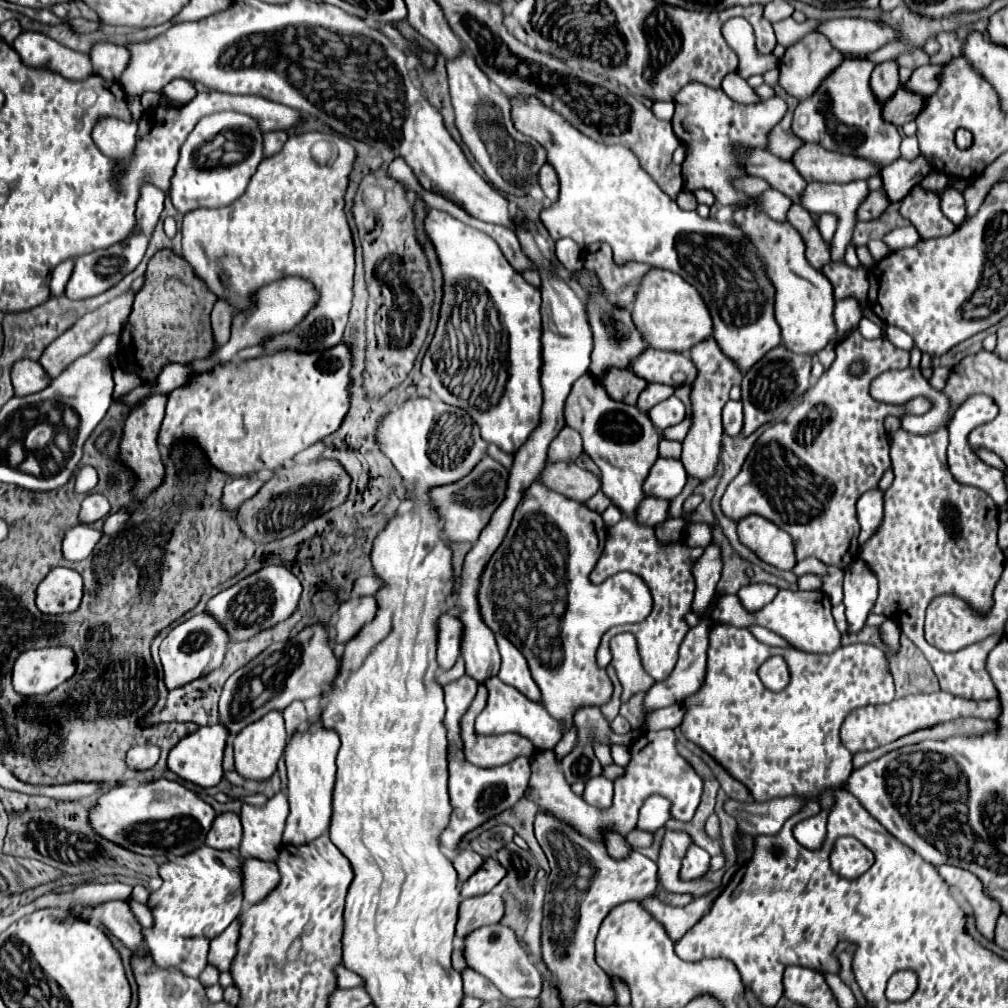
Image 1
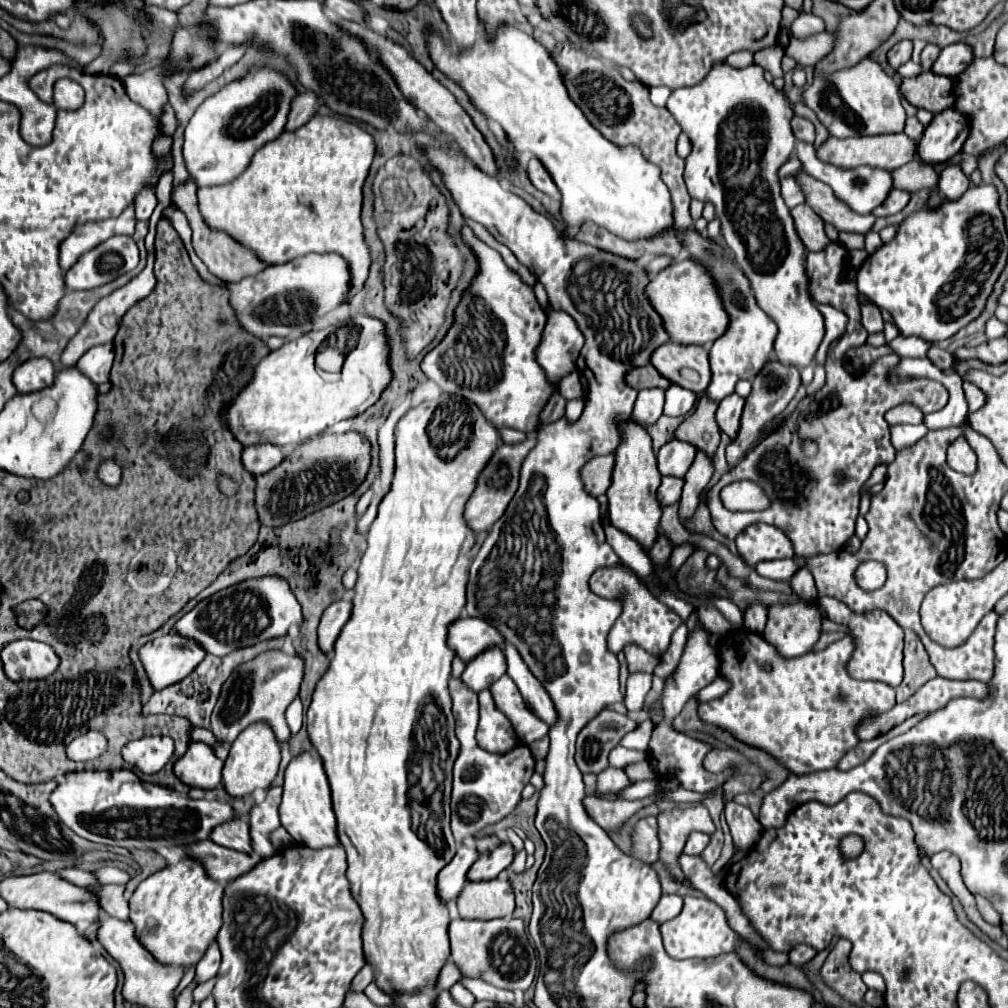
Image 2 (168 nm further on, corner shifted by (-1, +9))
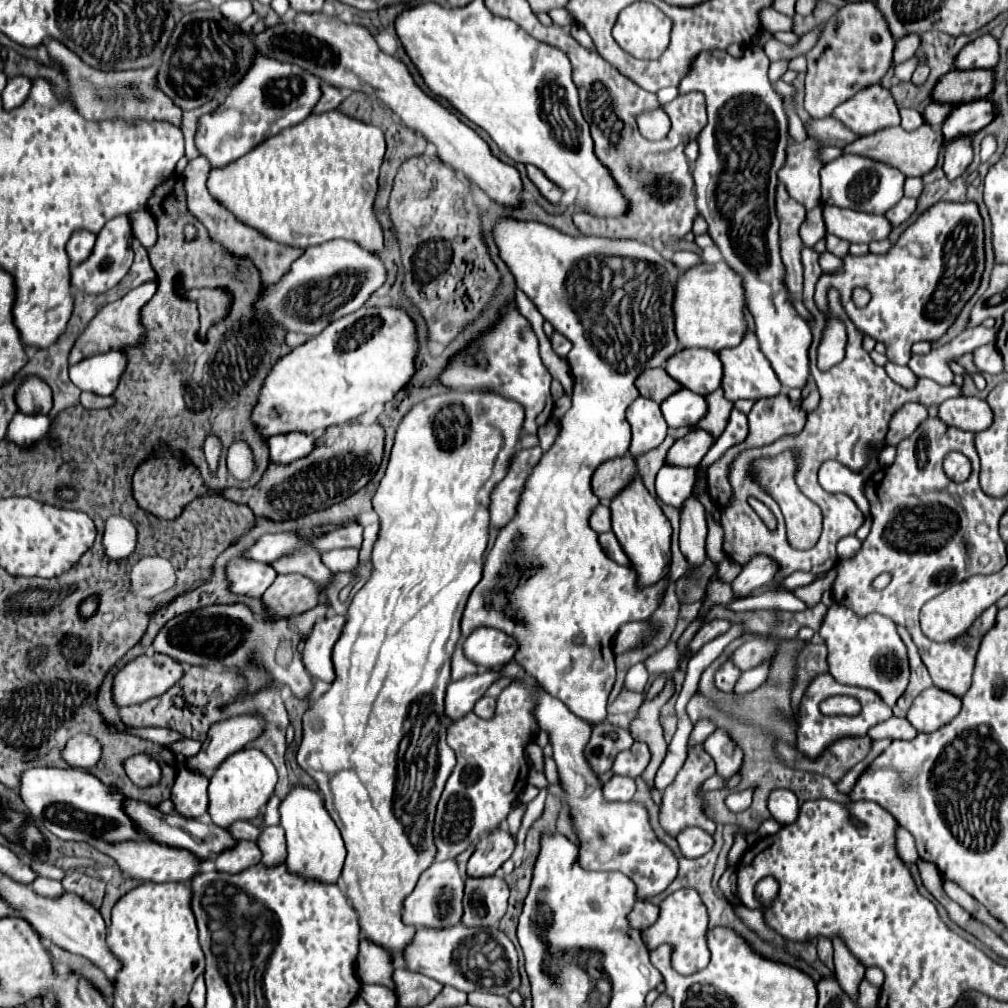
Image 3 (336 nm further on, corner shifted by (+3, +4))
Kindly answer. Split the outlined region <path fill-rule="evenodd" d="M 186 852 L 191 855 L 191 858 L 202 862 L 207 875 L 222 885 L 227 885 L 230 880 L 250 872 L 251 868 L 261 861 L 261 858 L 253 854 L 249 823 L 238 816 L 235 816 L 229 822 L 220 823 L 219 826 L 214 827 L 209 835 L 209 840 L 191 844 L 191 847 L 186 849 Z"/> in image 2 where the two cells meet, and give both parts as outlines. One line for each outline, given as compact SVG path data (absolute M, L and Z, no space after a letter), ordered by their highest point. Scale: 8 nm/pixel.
M238 816L214 827L209 835L209 840L221 847L240 851L242 854L253 854L249 823Z
M211 840L191 844L186 852L191 858L202 862L207 875L222 885L227 885L230 880L250 872L251 868L261 861L255 854L242 854L240 851L221 847Z

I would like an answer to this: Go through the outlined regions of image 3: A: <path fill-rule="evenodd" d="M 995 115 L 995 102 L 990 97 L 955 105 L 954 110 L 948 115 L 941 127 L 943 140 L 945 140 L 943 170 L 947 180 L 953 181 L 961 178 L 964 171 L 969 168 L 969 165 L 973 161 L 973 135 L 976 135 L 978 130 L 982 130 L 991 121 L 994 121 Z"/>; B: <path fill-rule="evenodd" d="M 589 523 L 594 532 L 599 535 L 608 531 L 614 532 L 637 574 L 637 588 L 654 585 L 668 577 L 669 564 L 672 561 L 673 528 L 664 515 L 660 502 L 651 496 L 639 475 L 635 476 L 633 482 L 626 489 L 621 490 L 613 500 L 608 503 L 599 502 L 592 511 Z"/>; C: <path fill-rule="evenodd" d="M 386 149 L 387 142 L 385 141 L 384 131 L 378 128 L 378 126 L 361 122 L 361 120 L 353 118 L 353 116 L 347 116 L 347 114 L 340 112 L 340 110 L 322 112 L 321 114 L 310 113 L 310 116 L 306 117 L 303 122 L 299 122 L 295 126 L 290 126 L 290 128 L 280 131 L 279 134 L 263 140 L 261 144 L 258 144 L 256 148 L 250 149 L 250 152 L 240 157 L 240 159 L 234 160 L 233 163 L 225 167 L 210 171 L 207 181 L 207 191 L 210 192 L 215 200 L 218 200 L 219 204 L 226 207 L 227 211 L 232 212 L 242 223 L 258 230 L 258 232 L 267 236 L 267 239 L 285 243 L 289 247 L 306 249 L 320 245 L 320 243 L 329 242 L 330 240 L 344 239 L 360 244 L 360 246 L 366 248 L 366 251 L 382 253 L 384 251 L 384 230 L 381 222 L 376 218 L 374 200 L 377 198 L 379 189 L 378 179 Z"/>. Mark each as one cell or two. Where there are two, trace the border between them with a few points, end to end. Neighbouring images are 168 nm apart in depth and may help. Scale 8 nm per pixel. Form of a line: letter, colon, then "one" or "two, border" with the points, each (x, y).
A: two, border (972, 135), (958, 135), (945, 141)
B: two, border (608, 503), (610, 517), (611, 530)
C: one

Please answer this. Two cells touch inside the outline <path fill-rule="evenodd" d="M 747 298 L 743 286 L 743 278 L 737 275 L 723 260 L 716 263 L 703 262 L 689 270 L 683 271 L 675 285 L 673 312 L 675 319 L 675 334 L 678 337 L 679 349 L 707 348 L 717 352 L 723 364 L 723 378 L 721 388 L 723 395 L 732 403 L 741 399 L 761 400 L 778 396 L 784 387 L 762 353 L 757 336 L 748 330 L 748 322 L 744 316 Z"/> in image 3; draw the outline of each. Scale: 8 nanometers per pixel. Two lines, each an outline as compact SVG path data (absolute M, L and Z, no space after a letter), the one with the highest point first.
M718 260L713 264L703 262L683 271L676 281L673 303L679 349L707 348L712 352L720 352L739 346L748 330L744 316L746 307L743 278L725 261Z
M747 330L739 346L722 349L717 354L723 364L723 378L721 382L723 395L725 395L727 400L731 400L732 403L741 399L754 401L769 399L770 397L778 396L783 391L782 383L778 381L778 377L768 363L768 359L762 353L757 336L753 332Z

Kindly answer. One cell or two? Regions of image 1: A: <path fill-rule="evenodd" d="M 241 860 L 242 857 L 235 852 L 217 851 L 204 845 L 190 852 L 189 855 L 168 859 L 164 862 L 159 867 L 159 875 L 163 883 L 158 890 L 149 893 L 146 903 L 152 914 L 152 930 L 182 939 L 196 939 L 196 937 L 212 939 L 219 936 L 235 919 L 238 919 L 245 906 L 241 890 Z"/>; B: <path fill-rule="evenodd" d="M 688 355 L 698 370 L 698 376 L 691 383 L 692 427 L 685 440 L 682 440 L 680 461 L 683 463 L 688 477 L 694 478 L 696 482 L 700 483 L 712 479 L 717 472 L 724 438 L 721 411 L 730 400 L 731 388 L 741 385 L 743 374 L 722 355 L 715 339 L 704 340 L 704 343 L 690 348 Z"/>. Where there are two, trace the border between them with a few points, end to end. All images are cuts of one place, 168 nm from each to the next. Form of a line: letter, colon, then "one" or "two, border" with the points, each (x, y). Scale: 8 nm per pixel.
A: one
B: one

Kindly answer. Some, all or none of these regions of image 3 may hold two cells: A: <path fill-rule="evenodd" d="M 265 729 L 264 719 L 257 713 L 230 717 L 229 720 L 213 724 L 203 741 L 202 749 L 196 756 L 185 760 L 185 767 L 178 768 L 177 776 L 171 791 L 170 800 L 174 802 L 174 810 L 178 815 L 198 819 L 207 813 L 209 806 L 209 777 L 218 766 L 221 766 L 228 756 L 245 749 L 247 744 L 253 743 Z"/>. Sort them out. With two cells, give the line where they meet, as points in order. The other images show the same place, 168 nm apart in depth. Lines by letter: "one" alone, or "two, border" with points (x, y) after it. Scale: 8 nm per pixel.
A: two, border (184, 768), (199, 772), (208, 777)

